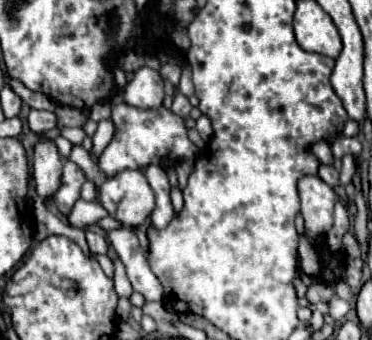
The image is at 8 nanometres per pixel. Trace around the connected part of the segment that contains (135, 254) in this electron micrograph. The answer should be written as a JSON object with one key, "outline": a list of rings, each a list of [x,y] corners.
{"outline":[[[119,227],[107,233],[113,249],[117,251],[119,259],[123,261],[127,269],[127,277],[135,291],[139,291],[147,301],[161,301],[163,299],[163,287],[155,273],[151,271],[143,249],[139,247],[139,239],[133,233],[133,229]]]}

